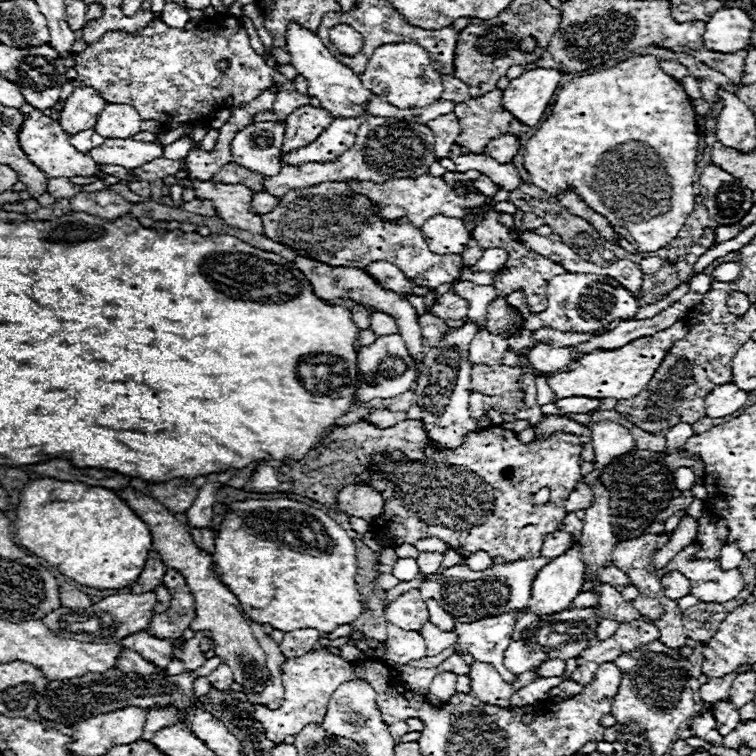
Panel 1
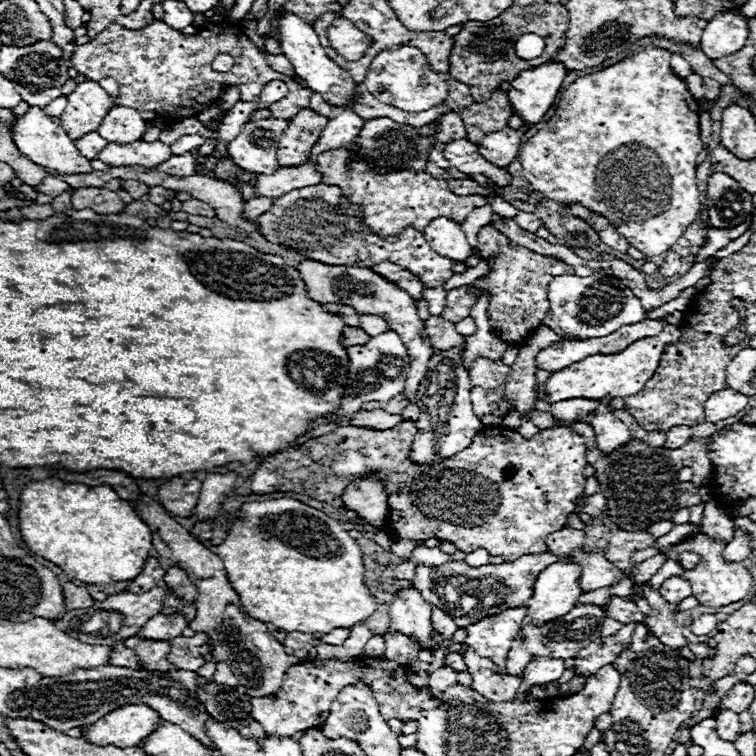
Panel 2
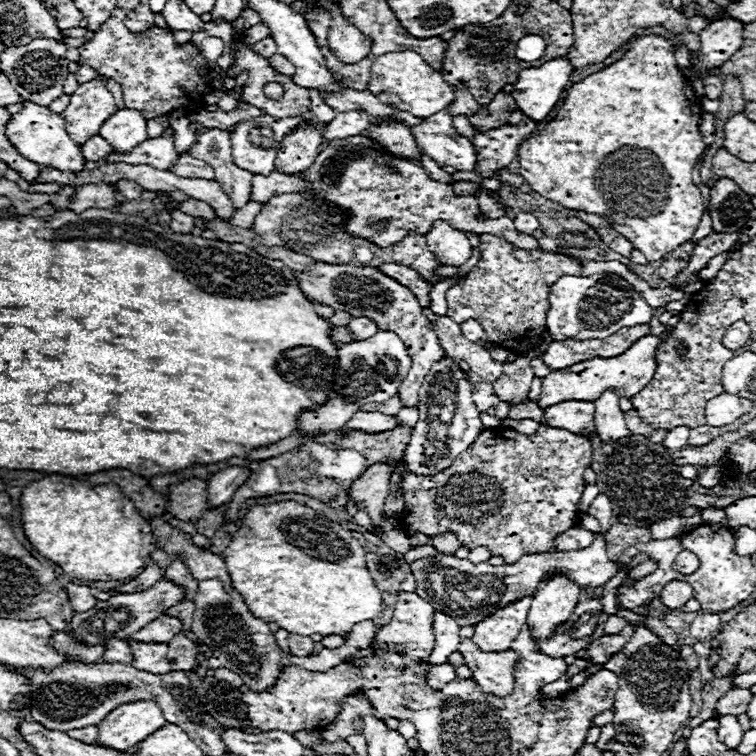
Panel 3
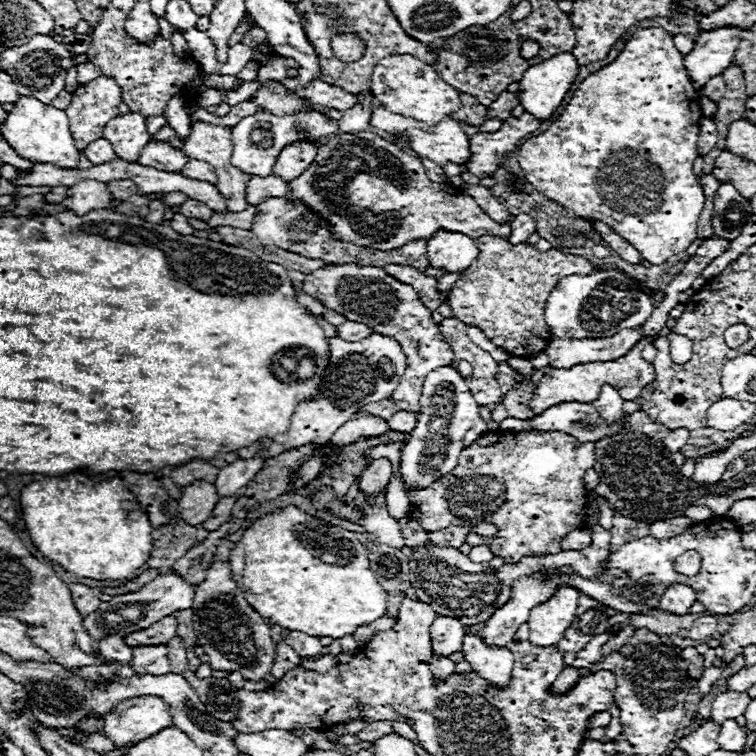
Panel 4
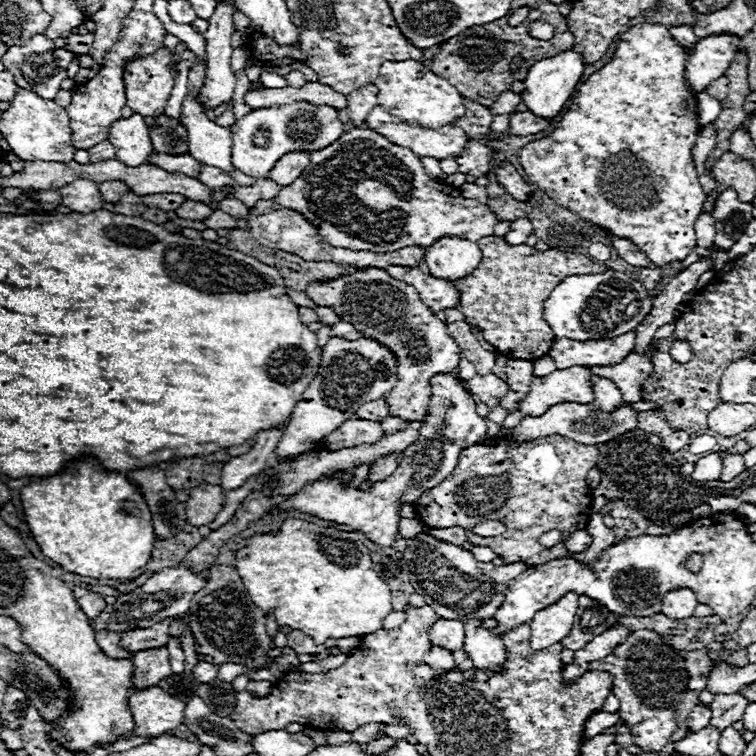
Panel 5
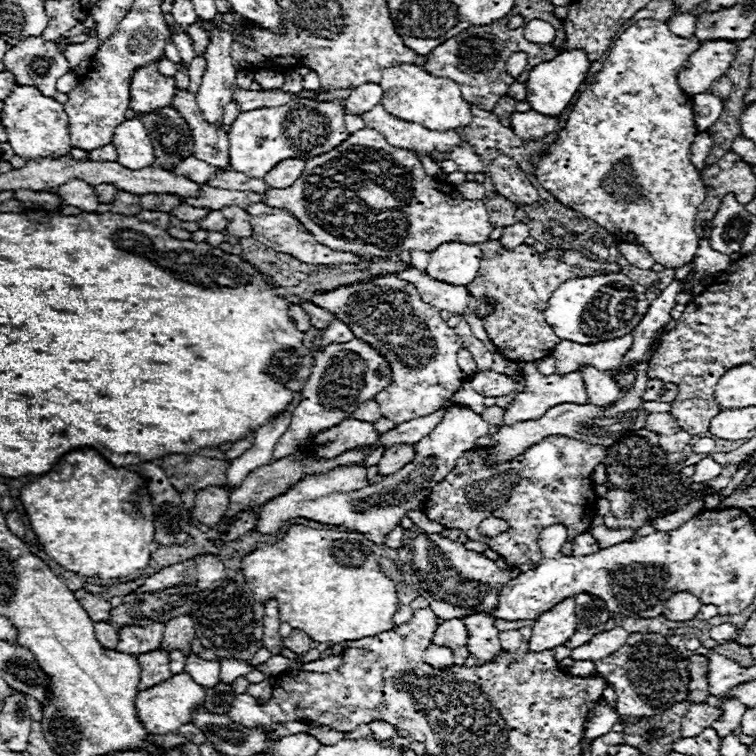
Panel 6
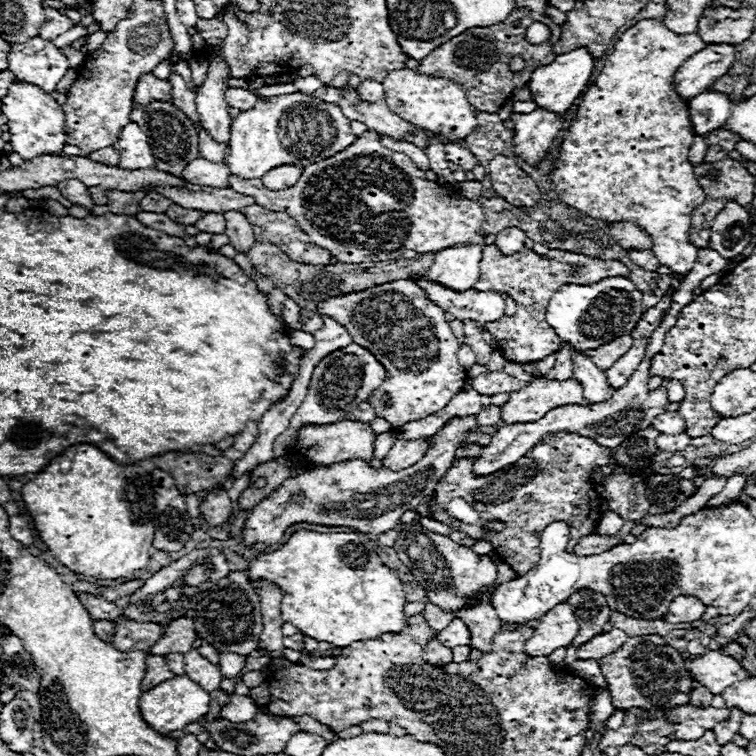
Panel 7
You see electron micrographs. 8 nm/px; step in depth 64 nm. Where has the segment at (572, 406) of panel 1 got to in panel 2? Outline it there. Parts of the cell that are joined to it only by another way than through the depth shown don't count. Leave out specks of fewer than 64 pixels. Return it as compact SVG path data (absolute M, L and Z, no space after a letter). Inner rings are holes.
M572 398L552 404L550 412L564 426L572 426L576 422L582 422L582 418L588 416L596 406L598 406L598 400Z

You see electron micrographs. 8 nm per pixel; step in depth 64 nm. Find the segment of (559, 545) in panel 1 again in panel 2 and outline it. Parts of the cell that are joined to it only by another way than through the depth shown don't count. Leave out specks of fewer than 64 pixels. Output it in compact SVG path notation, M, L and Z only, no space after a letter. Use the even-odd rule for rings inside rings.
M564 528L558 530L546 538L548 552L552 554L570 554L574 550L582 550L586 544L586 532L584 530L574 530L574 528Z

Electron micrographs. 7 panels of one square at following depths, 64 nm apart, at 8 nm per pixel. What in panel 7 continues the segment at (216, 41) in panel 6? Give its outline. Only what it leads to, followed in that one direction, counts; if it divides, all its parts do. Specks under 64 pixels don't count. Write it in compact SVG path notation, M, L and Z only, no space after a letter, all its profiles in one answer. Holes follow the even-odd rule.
M212 56L210 58L210 70L208 78L200 86L200 92L196 94L196 110L200 116L200 126L222 144L230 144L230 126L232 118L228 114L228 104L224 100L224 92L228 90L228 66Z

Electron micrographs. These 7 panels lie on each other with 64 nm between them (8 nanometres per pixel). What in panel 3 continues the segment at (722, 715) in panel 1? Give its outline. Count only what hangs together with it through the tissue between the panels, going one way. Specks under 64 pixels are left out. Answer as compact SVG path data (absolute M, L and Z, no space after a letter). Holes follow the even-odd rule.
M722 716L722 718L718 718L718 724L720 724L718 726L718 740L724 742L728 748L736 750L742 742L742 736L744 736L744 732L738 724L738 718L736 716Z

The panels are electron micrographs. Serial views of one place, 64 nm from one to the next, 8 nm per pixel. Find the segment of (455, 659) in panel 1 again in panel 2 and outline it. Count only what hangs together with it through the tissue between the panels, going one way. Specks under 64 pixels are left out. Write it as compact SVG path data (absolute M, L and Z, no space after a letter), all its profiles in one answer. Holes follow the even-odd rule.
M452 652L452 654L448 654L448 656L446 656L446 660L444 660L444 666L450 666L450 668L452 668L452 670L456 670L456 672L462 672L462 670L466 670L464 658L462 658L458 652Z

